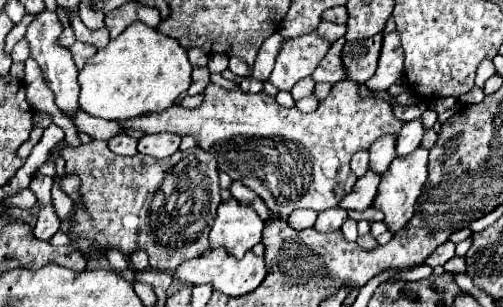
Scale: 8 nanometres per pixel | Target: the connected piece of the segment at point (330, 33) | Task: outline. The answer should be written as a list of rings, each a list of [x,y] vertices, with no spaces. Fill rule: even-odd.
[[[322,21],[320,27],[318,27],[318,33],[324,35],[326,41],[336,41],[340,37],[346,35],[346,25],[338,25],[338,23],[328,23],[328,21]]]

